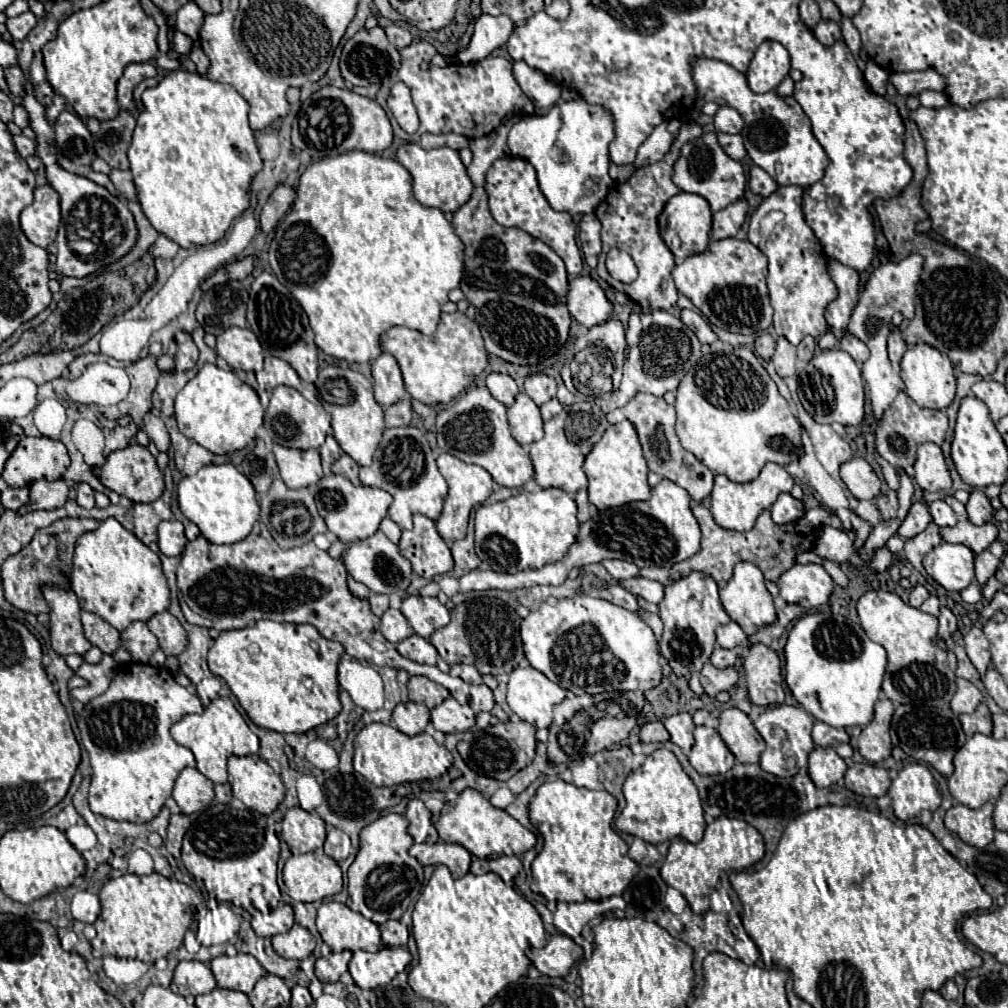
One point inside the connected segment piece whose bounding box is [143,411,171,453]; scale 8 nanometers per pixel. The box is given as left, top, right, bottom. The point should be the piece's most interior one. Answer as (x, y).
(154, 427)

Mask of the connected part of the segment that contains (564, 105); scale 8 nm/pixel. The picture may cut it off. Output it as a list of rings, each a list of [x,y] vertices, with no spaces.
[[[581,97],[575,101],[559,101],[547,115],[529,115],[509,131],[511,153],[531,161],[549,205],[569,215],[593,213],[613,185],[609,175],[611,141],[611,115],[599,105],[585,103]]]

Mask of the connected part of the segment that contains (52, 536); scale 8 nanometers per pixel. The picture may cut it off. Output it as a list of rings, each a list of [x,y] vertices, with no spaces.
[[[59,519],[51,523],[45,529],[39,529],[29,545],[25,545],[17,555],[11,555],[5,559],[1,565],[1,579],[3,579],[3,591],[5,599],[27,613],[47,613],[49,607],[41,595],[43,585],[61,585],[69,587],[69,577],[71,577],[71,567],[73,567],[73,549],[75,541],[87,533],[97,529],[99,523],[95,519]]]

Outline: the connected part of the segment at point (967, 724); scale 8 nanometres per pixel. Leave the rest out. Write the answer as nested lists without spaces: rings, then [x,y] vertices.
[[[981,703],[977,707],[977,711],[973,711],[969,715],[959,715],[959,721],[961,721],[963,731],[965,731],[967,737],[973,737],[975,733],[991,735],[993,721],[991,721],[991,713],[989,713],[989,709],[987,709],[985,703]]]

